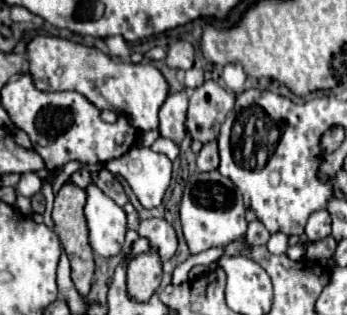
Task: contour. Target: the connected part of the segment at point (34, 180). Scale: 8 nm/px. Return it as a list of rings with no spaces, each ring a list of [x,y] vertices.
[[[27,173],[27,175],[21,175],[21,181],[17,185],[17,193],[23,197],[33,197],[35,193],[41,191],[41,185],[43,185],[43,179],[39,175]]]

